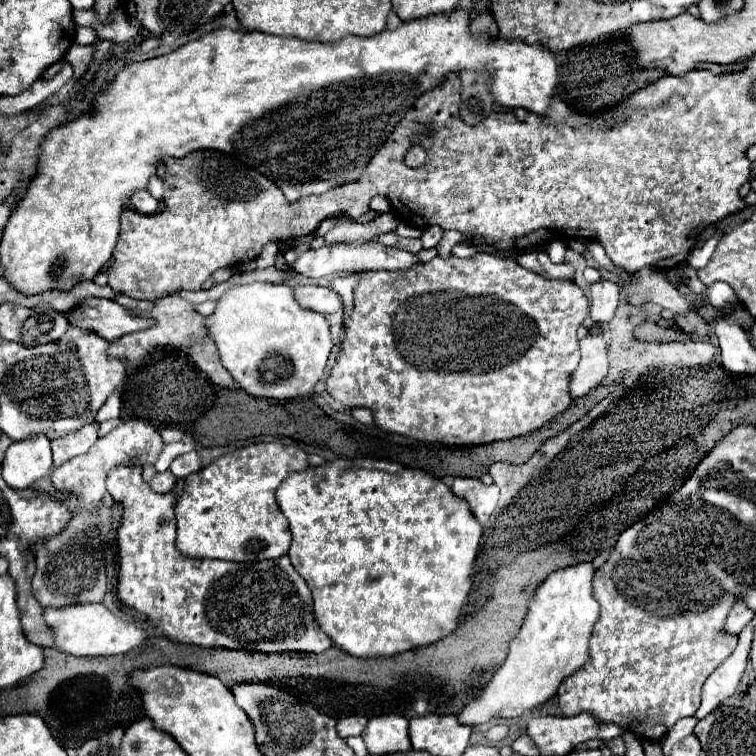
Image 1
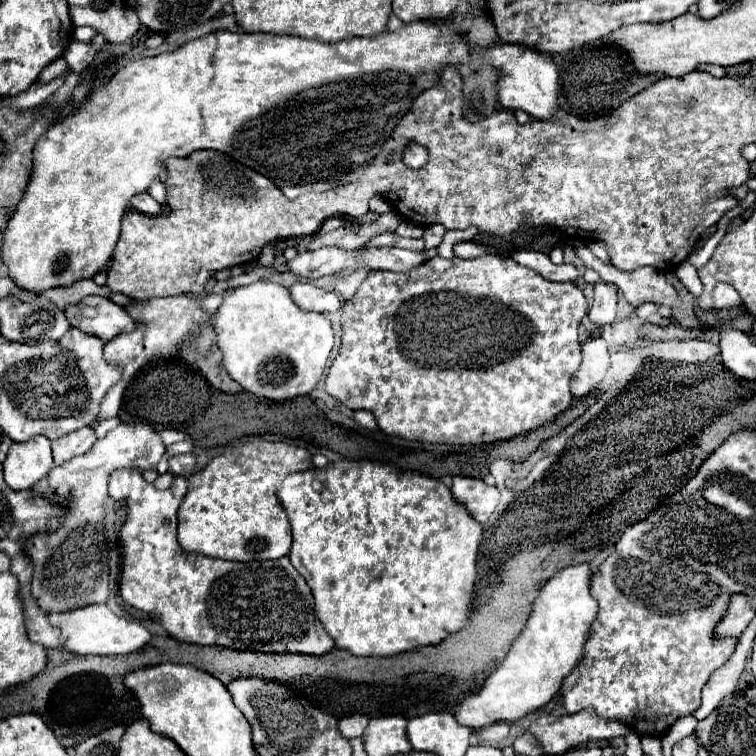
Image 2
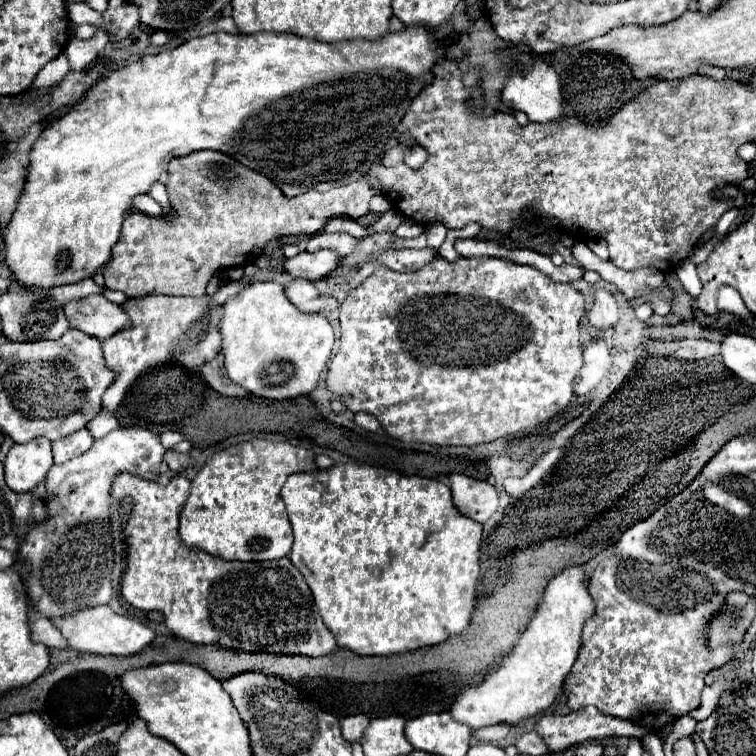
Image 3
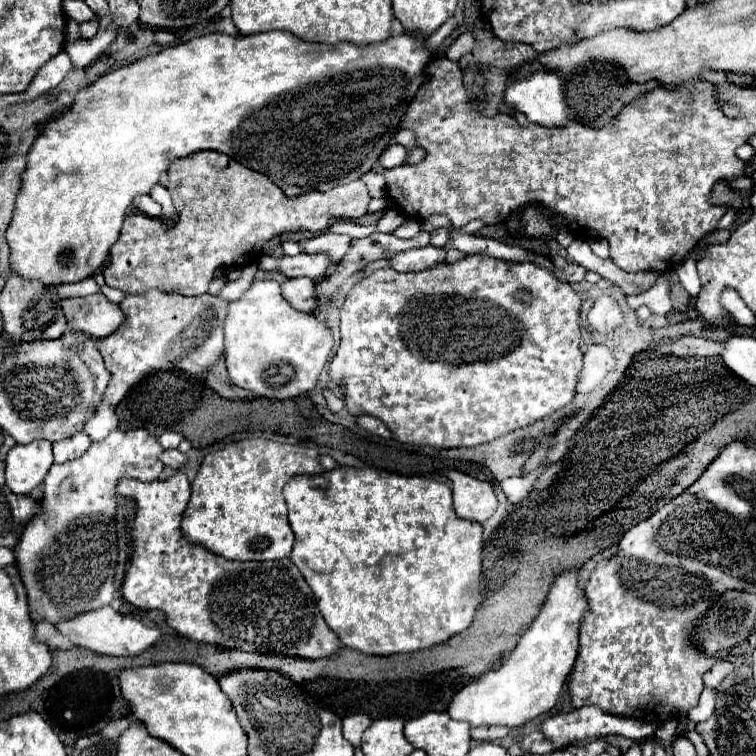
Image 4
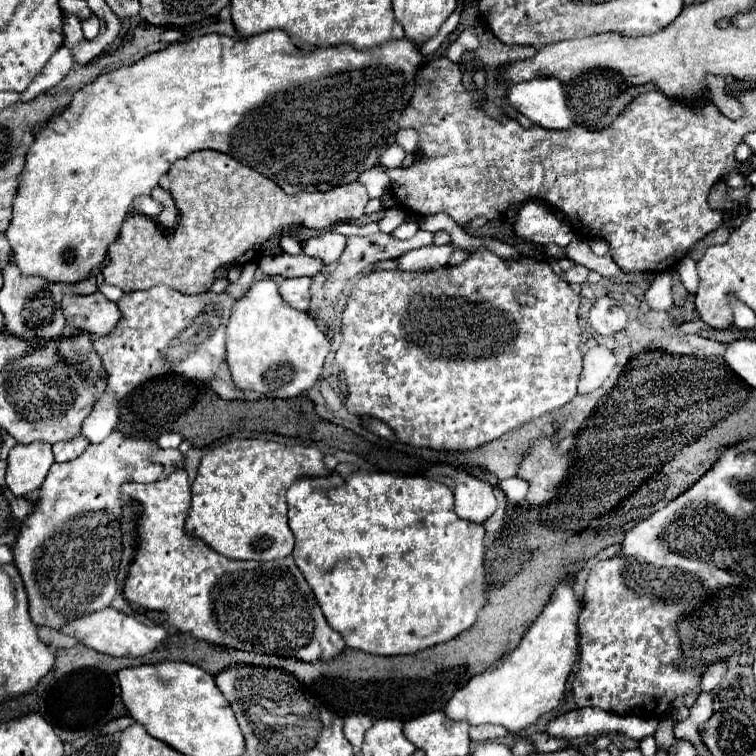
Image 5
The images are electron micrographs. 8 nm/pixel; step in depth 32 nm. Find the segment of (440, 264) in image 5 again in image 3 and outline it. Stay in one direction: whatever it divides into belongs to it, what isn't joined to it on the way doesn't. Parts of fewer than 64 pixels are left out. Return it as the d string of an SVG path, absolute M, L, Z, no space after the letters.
M422 248L422 250L386 250L384 254L372 258L372 262L380 262L390 270L396 272L412 272L420 270L432 260L440 258L438 250L434 248Z

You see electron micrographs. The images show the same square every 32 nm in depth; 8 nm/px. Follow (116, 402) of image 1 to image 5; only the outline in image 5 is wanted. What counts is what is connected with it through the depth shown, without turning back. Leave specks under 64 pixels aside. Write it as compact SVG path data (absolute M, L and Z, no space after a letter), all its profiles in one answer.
M160 284L150 290L128 292L116 304L122 312L122 318L108 336L100 336L94 340L94 350L102 358L102 366L108 374L110 390L114 390L118 398L124 398L128 392L132 392L146 380L160 378L166 374L180 374L188 380L202 382L204 386L208 386L216 378L220 364L226 360L224 334L226 334L226 324L230 320L230 312L232 312L232 306L236 304L236 298L224 292L214 294L210 290L190 296Z

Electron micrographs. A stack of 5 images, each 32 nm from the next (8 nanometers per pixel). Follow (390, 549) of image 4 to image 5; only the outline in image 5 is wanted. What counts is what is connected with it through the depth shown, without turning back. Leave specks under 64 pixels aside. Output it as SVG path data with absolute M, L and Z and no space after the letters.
M354 472L348 478L340 474L330 474L326 478L300 478L286 490L288 502L288 524L294 532L294 560L302 570L304 578L312 586L316 600L328 620L328 624L340 632L346 640L348 648L356 648L368 654L380 656L396 656L396 654L414 654L418 650L430 648L434 644L442 644L468 630L474 622L482 606L486 604L486 570L484 570L484 526L462 520L454 512L454 492L430 478L424 476L400 476L390 472Z

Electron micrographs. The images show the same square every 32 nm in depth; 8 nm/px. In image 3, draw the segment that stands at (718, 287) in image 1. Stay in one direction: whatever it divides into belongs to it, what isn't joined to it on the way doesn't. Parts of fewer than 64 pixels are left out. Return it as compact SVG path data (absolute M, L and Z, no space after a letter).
M722 286L720 288L720 292L718 292L718 304L722 306L722 310L734 314L740 322L744 322L744 324L752 324L754 322L752 312L746 308L746 304L740 298L740 294L732 286Z

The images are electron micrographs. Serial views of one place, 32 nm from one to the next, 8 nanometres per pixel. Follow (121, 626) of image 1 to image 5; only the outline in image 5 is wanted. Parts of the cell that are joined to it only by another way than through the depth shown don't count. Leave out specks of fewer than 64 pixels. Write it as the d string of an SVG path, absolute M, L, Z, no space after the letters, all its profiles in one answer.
M104 608L104 610L92 612L88 616L82 616L70 624L64 624L64 628L60 628L60 632L76 638L78 642L82 642L98 652L104 652L110 656L128 656L128 658L142 658L142 656L154 652L158 646L162 646L164 640L168 638L168 632L162 626L146 626L146 624L138 622L134 616L128 616L114 608Z

